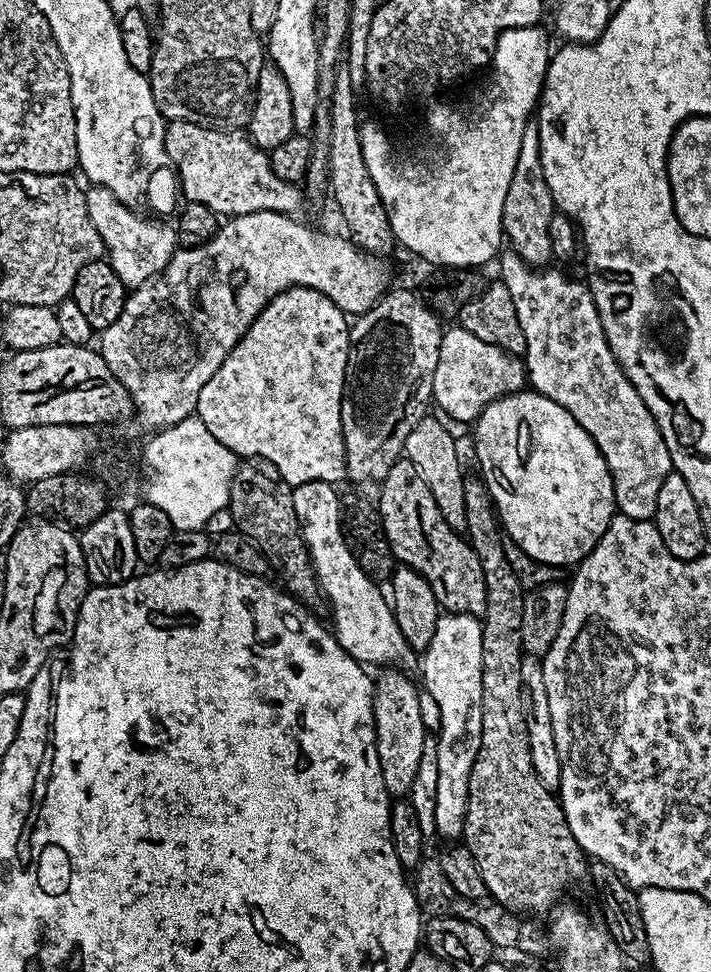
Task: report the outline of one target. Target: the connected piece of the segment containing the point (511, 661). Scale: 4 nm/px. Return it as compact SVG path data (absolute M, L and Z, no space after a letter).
M469 475L464 482L466 502L466 539L478 554L486 578L486 610L482 617L482 736L474 766L470 770L470 790L466 802L463 847L468 849L477 870L486 882L488 896L504 908L521 914L547 913L561 899L564 888L589 875L590 864L578 846L564 817L559 799L538 782L534 762L530 762L530 738L526 715L526 693L520 682L520 661L525 655L522 642L522 606L526 589L518 582L518 574L506 562L506 533L496 514L496 506L488 487L479 475Z

